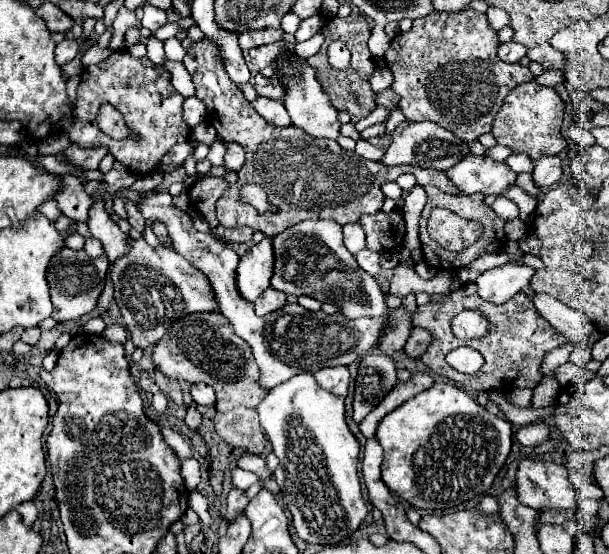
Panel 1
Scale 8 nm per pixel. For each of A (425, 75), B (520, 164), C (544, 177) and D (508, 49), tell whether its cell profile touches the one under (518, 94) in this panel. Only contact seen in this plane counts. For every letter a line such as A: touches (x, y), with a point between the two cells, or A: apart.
A: touches (505, 98)
B: touches (525, 154)
C: touches (545, 155)
D: apart

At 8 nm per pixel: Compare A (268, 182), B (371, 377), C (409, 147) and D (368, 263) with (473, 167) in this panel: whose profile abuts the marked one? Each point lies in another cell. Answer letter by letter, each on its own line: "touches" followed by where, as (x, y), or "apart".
A: touches (451, 180)
B: apart
C: touches (455, 164)
D: apart

